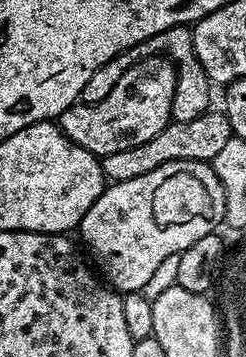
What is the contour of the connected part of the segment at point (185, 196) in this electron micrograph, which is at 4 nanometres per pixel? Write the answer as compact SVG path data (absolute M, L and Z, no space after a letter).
M171 160L155 168L155 172L147 172L147 176L106 185L99 200L87 208L79 235L80 241L85 241L101 261L104 277L114 291L141 292L167 256L191 248L195 240L214 233L224 220L225 193L212 165L195 160Z

